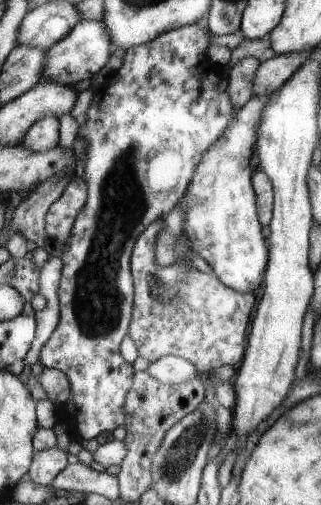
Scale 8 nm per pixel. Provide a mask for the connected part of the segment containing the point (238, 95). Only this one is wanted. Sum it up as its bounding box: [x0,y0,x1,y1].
[227,56,260,106]

